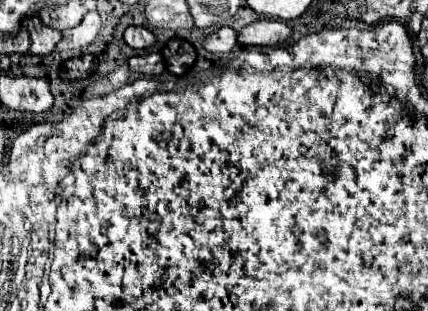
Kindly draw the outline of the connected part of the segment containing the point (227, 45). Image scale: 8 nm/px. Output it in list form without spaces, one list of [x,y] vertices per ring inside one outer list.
[[[219,27],[203,41],[203,47],[211,53],[229,53],[235,45],[237,45],[237,33],[231,27]]]

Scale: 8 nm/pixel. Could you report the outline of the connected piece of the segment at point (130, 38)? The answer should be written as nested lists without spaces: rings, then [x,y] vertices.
[[[127,27],[123,33],[123,39],[133,49],[145,49],[145,47],[151,47],[155,43],[153,33],[145,27]]]

